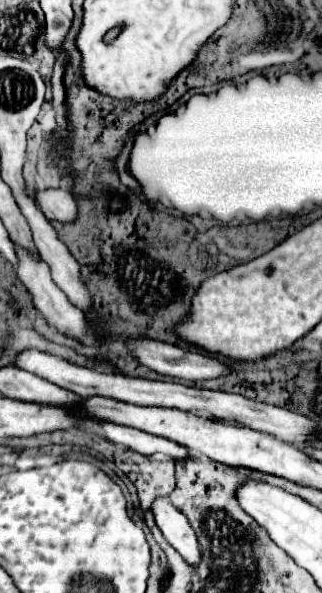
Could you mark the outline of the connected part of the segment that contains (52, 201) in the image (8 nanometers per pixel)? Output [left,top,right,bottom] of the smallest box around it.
[37,188,79,224]

